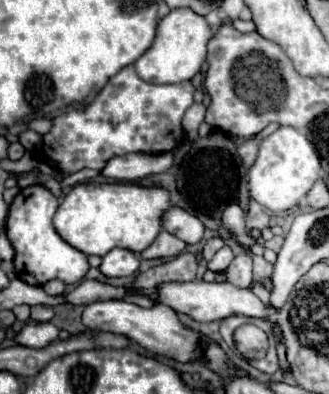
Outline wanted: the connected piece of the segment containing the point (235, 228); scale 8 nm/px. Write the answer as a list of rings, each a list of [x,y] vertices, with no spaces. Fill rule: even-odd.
[[[230,203],[230,207],[226,207],[226,211],[224,211],[224,215],[222,215],[222,223],[224,223],[224,227],[226,227],[238,241],[244,243],[244,247],[246,247],[246,243],[248,243],[248,245],[254,243],[254,239],[246,233],[246,227],[244,227],[244,211],[242,211],[242,207],[240,207],[238,203]]]

